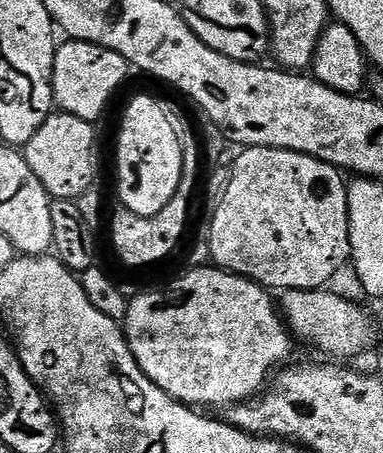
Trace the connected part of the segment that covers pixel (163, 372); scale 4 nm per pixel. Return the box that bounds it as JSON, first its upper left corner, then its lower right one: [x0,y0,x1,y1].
[127,268,292,408]

